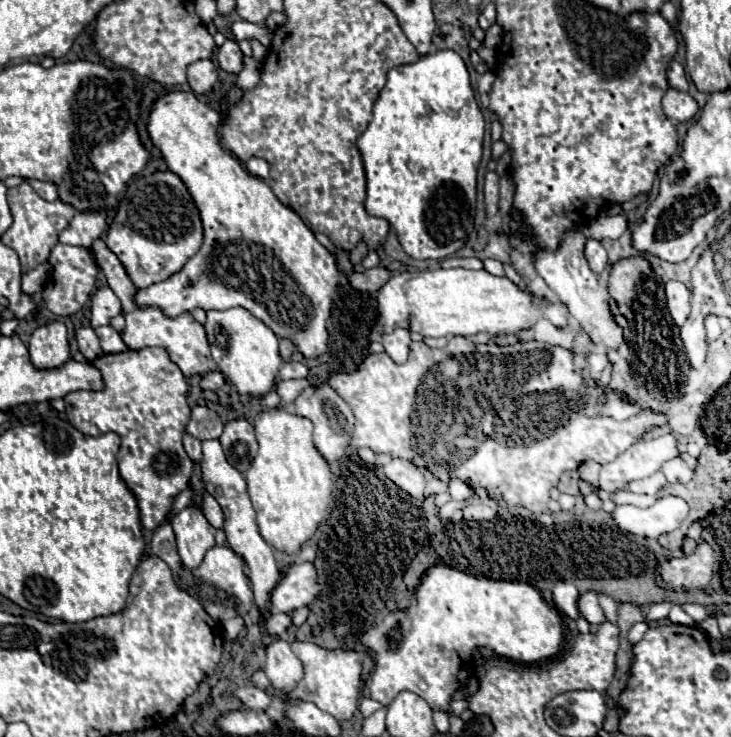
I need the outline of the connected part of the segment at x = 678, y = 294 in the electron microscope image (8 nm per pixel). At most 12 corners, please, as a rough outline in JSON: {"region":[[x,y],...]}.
{"region":[[667,281],[667,307],[677,325],[691,311],[691,291]]}

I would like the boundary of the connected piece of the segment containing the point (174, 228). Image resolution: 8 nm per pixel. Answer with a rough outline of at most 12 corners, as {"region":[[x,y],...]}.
{"region":[[185,183],[127,185],[105,243],[135,287],[181,271],[203,223]]}

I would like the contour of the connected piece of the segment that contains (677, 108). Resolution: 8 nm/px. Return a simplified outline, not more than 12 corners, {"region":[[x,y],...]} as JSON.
{"region":[[667,89],[663,113],[675,123],[691,121],[699,111],[689,93]]}

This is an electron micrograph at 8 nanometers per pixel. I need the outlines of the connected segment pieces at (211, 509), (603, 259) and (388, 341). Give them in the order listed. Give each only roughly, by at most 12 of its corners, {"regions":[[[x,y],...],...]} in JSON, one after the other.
{"regions":[[[209,493],[203,497],[203,513],[213,527],[223,529],[223,511]],[[595,239],[585,245],[589,267],[605,275],[611,267],[607,251]],[[395,329],[383,335],[385,351],[395,363],[409,355],[409,329]]]}

